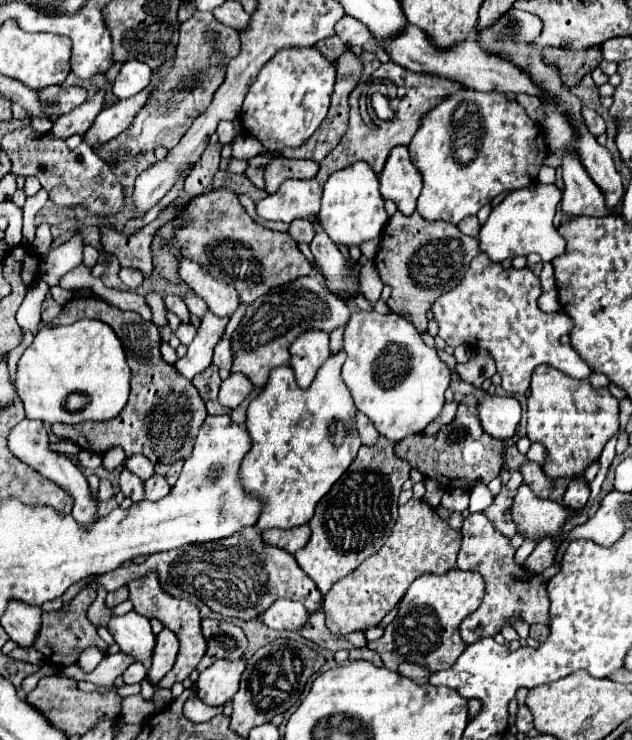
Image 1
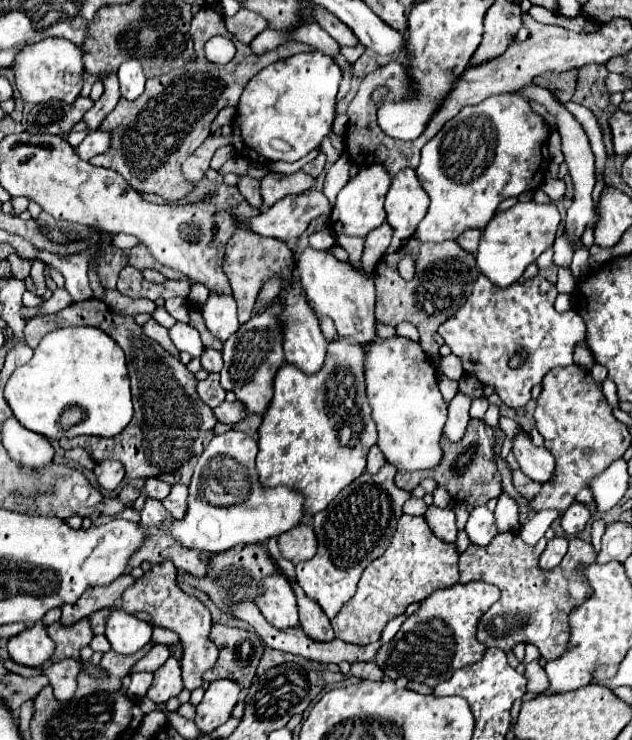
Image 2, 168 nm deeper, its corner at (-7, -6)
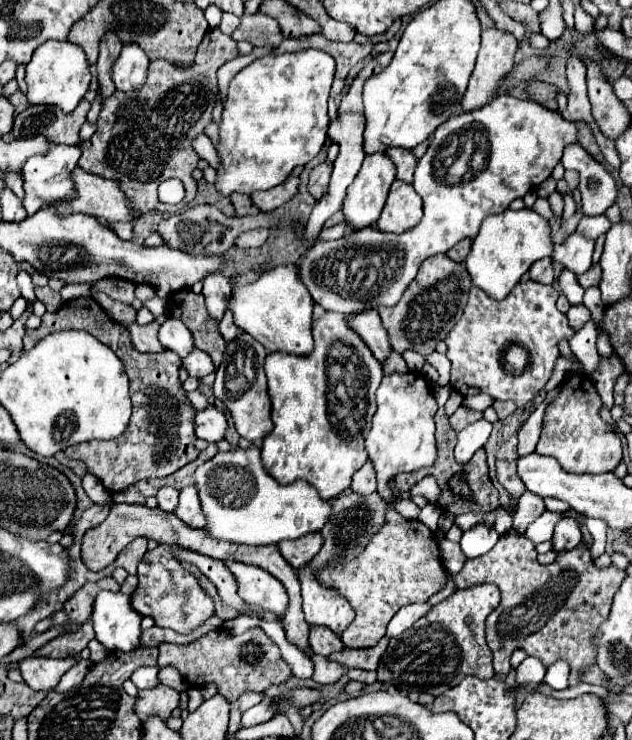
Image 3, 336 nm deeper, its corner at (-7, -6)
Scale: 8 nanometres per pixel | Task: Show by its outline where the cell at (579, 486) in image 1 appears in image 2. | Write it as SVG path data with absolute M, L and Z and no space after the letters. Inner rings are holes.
M573 503L565 513L563 513L563 519L561 519L561 527L567 535L577 535L583 531L583 527L587 525L587 521L591 519L591 511L585 503Z

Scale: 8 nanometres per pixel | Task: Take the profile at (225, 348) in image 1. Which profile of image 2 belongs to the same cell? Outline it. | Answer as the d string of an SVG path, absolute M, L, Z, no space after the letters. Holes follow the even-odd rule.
M207 349L207 351L203 351L203 355L201 355L201 365L203 365L203 369L205 369L207 373L219 373L221 367L223 367L223 357L221 357L221 353L215 351L215 349Z

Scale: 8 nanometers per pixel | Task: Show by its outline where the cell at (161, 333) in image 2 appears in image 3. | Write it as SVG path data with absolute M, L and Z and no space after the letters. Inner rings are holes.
M125 323L123 327L127 327L129 335L131 335L131 345L135 347L135 351L145 351L145 353L157 353L163 351L159 339L157 339L157 331L159 331L159 323L147 323L147 325L137 325L137 323Z

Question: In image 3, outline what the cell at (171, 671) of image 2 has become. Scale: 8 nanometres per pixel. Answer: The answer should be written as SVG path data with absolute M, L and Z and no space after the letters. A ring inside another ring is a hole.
M157 685L155 689L139 691L135 699L135 715L141 723L145 723L149 717L159 717L161 721L167 721L177 705L179 693L165 685Z

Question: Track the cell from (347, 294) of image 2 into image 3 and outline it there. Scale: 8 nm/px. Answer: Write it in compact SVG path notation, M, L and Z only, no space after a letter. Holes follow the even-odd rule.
M367 309L363 313L347 317L347 321L349 321L349 327L353 331L357 331L361 335L361 339L367 343L367 347L375 353L375 359L385 363L391 353L391 345L387 339L387 331L381 325L379 313L375 309Z

